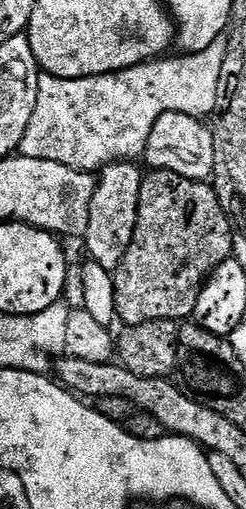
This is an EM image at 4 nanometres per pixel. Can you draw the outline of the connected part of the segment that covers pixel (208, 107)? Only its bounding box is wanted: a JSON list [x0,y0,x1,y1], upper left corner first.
[19,36,227,172]

